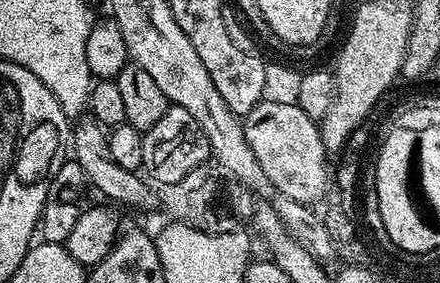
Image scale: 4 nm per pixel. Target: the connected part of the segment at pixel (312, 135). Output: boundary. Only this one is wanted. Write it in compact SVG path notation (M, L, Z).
M262 100L242 120L244 138L260 162L260 170L268 174L275 193L287 196L307 206L314 203L326 192L326 183L331 183L332 172L326 169L328 153L319 125L301 109L299 104L268 102Z

